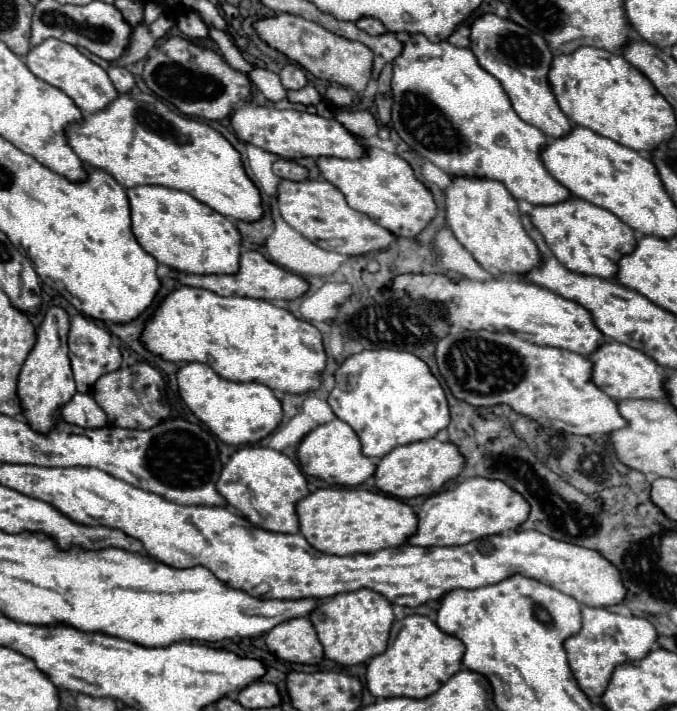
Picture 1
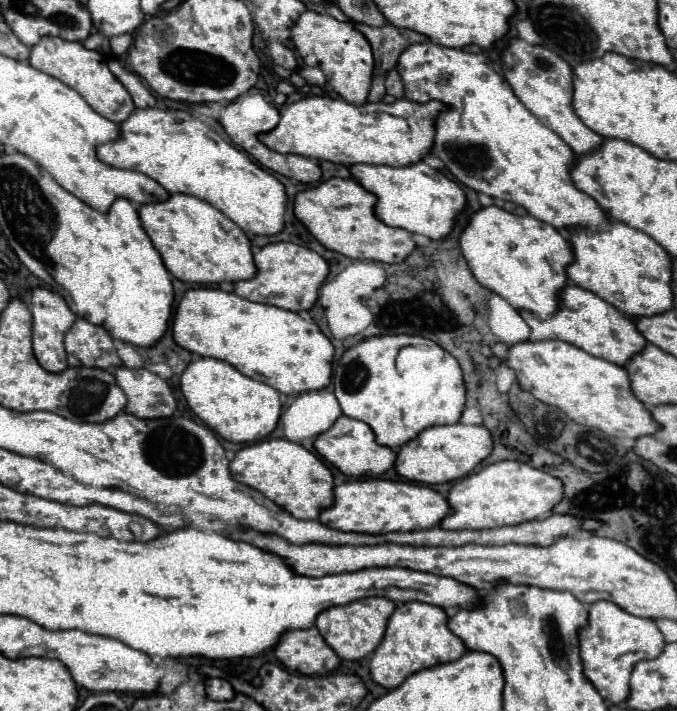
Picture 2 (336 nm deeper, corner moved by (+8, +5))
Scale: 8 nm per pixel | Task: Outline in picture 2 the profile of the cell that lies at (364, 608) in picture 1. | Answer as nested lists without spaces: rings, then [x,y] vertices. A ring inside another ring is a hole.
[[[380,596],[362,598],[362,600],[356,600],[356,602],[344,604],[344,606],[326,608],[324,612],[318,614],[316,628],[320,630],[324,642],[342,660],[360,660],[380,644],[392,612],[394,612],[394,602],[390,602],[388,598],[380,598]]]

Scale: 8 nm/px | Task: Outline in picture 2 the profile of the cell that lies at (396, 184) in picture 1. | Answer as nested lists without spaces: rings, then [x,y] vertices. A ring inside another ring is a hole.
[[[416,162],[410,166],[354,164],[350,166],[350,174],[364,190],[376,196],[374,216],[380,222],[392,228],[404,228],[408,232],[428,236],[432,240],[440,240],[452,230],[454,216],[466,204],[462,188],[454,180],[446,178],[440,170],[434,170],[424,162]]]

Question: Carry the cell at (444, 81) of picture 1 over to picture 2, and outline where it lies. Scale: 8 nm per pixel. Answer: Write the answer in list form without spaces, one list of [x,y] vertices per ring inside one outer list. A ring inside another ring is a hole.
[[[430,40],[408,46],[396,64],[396,70],[404,84],[404,98],[410,102],[426,104],[430,100],[438,100],[444,104],[444,110],[438,114],[434,128],[434,146],[430,150],[432,156],[444,162],[444,168],[464,186],[484,192],[492,198],[514,202],[528,210],[530,216],[554,226],[554,228],[570,228],[582,226],[588,230],[604,230],[608,228],[608,216],[592,200],[588,194],[580,192],[570,180],[570,166],[574,162],[574,152],[564,144],[564,140],[554,134],[548,126],[540,124],[536,116],[532,116],[524,104],[514,96],[510,84],[496,74],[490,66],[490,60],[484,54],[470,54],[456,48],[446,48],[432,44]]]

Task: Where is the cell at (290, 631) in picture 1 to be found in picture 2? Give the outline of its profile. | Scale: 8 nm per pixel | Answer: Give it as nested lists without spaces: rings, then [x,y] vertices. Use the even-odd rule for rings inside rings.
[[[314,626],[308,630],[284,632],[274,646],[274,654],[288,670],[306,676],[328,674],[340,664],[336,652],[324,642]]]

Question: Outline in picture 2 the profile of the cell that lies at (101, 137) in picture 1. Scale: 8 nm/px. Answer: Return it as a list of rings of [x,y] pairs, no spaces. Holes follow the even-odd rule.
[[[136,108],[120,124],[120,136],[100,144],[96,156],[114,168],[136,170],[150,176],[168,194],[190,194],[212,204],[248,234],[270,236],[284,228],[284,186],[270,172],[254,164],[246,152],[226,142],[190,112]]]

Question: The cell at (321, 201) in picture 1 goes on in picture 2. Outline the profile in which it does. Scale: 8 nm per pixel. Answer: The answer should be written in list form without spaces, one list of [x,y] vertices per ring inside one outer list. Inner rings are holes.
[[[330,178],[314,188],[306,188],[294,198],[294,216],[328,250],[352,260],[374,260],[396,264],[412,250],[412,234],[402,228],[390,228],[374,216],[376,198],[352,178]]]

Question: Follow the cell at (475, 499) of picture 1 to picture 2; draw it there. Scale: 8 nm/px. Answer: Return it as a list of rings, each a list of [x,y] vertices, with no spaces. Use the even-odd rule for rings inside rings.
[[[516,460],[494,462],[480,472],[464,476],[450,488],[446,500],[452,512],[438,526],[444,530],[484,530],[540,520],[552,514],[552,508],[560,496],[562,484],[550,474]]]

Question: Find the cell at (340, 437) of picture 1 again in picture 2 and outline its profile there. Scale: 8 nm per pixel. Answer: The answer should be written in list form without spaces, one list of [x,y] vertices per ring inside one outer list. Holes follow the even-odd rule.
[[[340,416],[334,426],[326,432],[322,432],[316,442],[314,442],[316,452],[332,466],[336,466],[342,474],[352,476],[352,478],[370,478],[370,476],[380,476],[384,474],[388,468],[392,468],[396,454],[394,450],[376,444],[374,440],[374,432],[370,430],[368,424],[348,418],[348,416]]]

